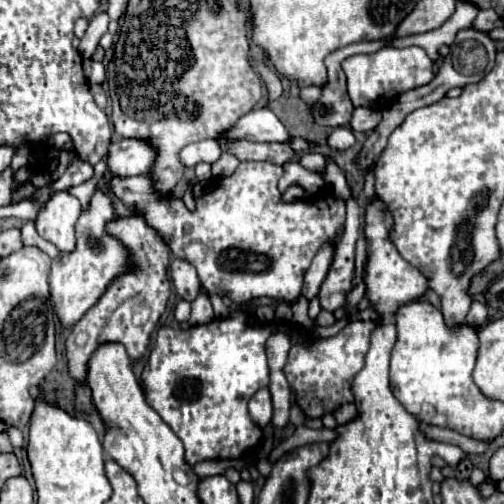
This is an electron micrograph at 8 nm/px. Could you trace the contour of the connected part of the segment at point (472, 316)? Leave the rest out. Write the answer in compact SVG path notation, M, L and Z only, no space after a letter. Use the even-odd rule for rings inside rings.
M473 301L471 309L467 313L467 323L473 327L479 327L487 319L487 305L483 301Z

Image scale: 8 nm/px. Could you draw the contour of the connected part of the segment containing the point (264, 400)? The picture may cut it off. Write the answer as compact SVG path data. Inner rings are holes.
M267 387L259 389L259 391L251 397L251 401L249 401L249 415L251 415L251 419L253 419L257 425L261 425L261 427L265 427L267 423L271 423L273 403L271 403L271 393L269 393Z

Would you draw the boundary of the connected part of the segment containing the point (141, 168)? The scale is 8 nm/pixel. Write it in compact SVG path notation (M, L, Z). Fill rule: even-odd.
M121 139L109 145L107 165L115 175L145 175L157 159L157 149L147 139Z

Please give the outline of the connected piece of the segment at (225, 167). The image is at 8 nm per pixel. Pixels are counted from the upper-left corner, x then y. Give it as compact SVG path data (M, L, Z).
M223 151L219 161L215 161L215 165L213 165L213 177L227 177L235 171L237 165L239 165L239 159L235 155L231 155L229 151Z

